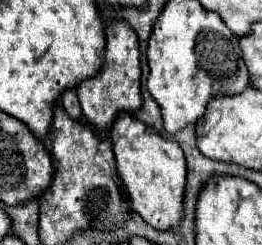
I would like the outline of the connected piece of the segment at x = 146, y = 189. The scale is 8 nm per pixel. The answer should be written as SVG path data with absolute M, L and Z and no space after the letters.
M132 113L116 115L110 129L110 141L118 177L128 191L132 211L154 229L174 229L182 219L182 193L186 183L186 161L180 145L160 137L156 129L138 121Z

